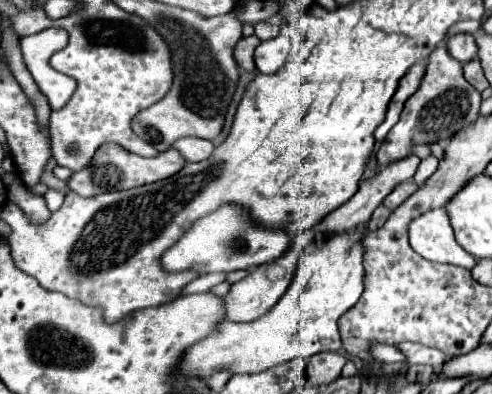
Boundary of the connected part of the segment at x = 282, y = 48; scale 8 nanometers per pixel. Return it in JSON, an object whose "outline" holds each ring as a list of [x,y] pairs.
{"outline":[[[276,36],[272,40],[260,42],[260,46],[254,52],[254,60],[256,60],[256,68],[262,74],[274,74],[278,72],[288,58],[290,52],[290,38],[288,36]]]}

